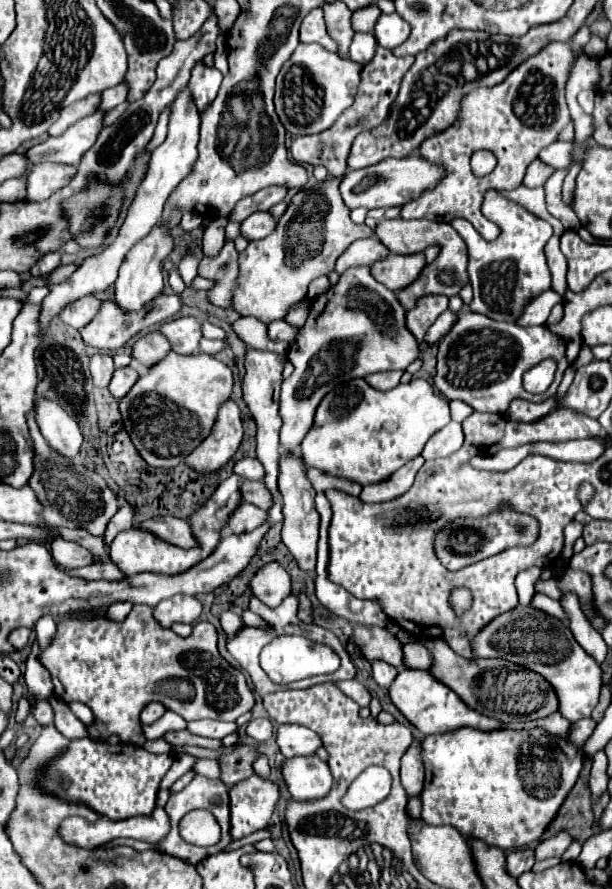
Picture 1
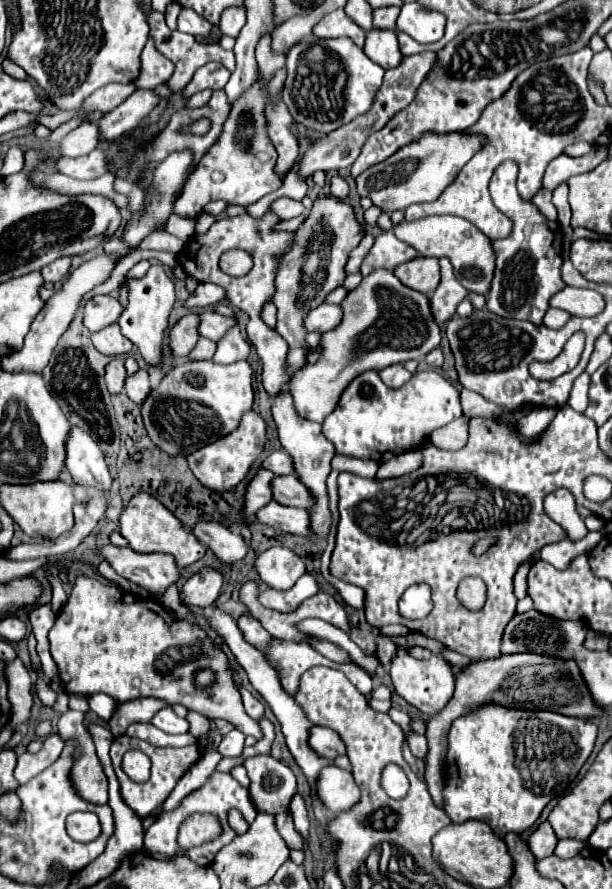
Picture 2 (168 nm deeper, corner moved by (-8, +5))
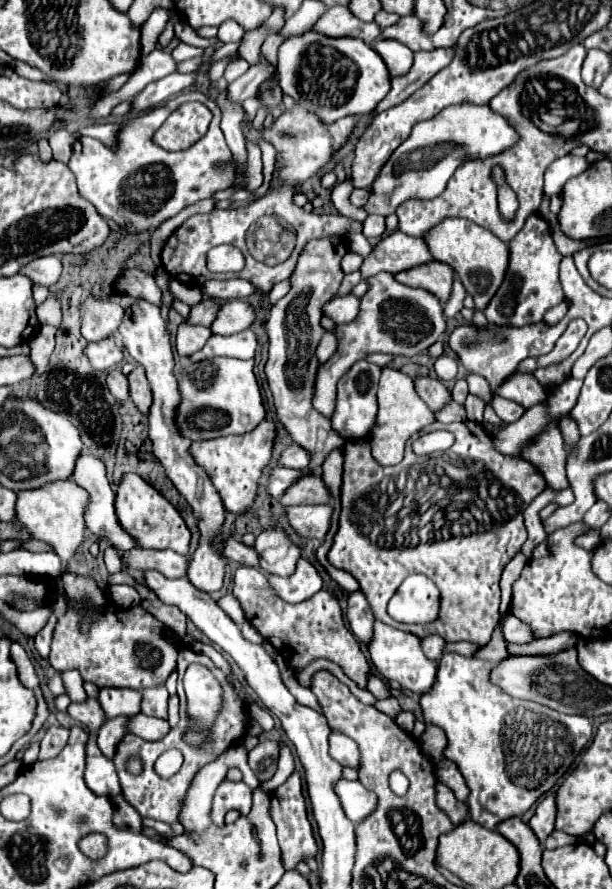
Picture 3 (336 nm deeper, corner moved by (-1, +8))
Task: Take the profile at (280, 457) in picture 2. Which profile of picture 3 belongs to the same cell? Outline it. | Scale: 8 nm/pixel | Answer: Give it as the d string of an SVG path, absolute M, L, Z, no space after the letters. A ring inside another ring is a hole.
M290 445L280 457L280 465L290 467L290 469L304 469L310 465L310 453L304 447Z

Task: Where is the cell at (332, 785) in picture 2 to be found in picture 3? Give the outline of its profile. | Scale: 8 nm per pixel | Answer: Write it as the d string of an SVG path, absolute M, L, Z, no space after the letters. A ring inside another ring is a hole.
M340 779L334 789L336 789L336 795L340 797L346 817L356 825L362 819L366 819L366 815L370 815L374 811L374 807L378 807L378 797L372 791L368 791L366 787L362 787L360 781Z

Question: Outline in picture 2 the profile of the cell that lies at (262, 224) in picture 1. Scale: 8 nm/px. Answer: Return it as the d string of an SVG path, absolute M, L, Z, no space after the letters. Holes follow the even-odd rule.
M279 198L271 204L271 212L277 214L281 220L291 220L299 214L303 214L303 204L291 198Z

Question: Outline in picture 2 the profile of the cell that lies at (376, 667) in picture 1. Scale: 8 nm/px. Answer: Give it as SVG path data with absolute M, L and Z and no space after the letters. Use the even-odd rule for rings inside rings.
M379 634L377 636L377 656L379 656L379 662L383 664L383 666L389 666L389 662L393 660L393 654L397 652L397 648L395 648L395 644L389 640L389 636L383 636L383 634Z

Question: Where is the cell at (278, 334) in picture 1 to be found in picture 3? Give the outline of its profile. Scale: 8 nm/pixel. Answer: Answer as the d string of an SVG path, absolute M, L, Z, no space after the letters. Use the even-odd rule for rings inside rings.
M344 295L344 297L338 297L338 299L332 299L328 301L322 311L334 319L336 325L342 325L342 323L350 323L356 319L356 315L360 313L360 297L356 295Z

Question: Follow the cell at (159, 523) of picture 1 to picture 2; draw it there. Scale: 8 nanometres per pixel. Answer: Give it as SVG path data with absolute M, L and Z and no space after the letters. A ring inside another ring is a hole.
M201 520L193 526L193 534L215 552L223 562L239 562L247 554L247 544L243 538L219 522Z

